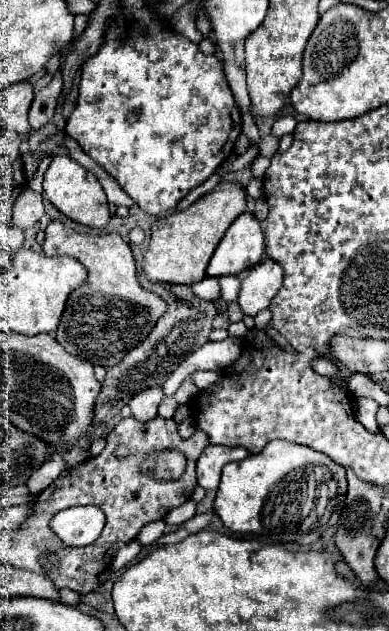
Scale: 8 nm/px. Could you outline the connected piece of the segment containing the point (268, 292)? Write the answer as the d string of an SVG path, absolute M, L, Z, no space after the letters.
M267 258L257 264L249 278L243 278L239 292L239 306L245 316L257 316L257 312L265 310L277 290L283 284L283 268L279 262Z

